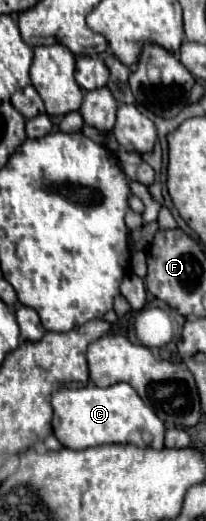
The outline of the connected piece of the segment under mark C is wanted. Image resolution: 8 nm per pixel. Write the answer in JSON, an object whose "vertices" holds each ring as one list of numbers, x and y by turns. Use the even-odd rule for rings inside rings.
{"vertices":[[115,383,111,387,87,385,81,389,61,387,51,395,53,433,61,445,69,449,87,449,103,443,137,443,141,447,163,447,163,421,151,411,129,383]]}

